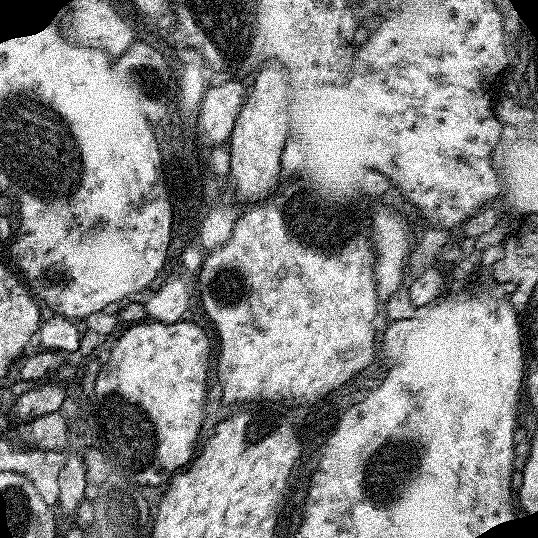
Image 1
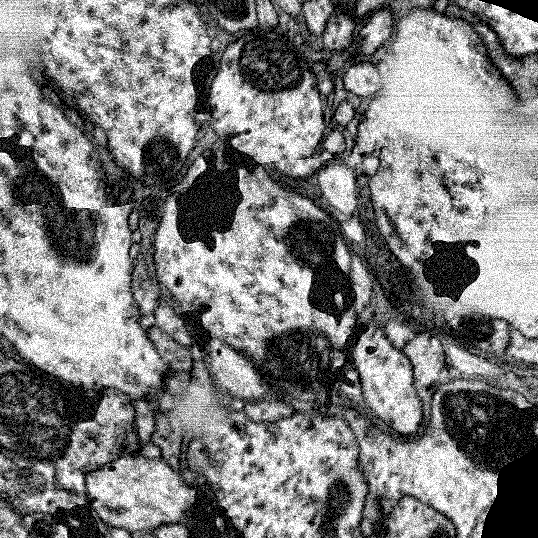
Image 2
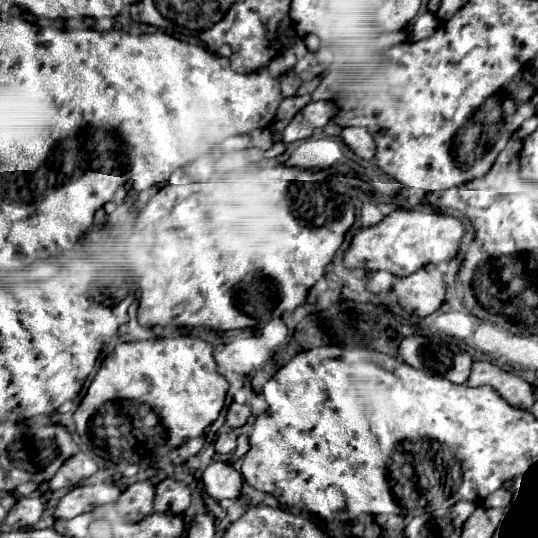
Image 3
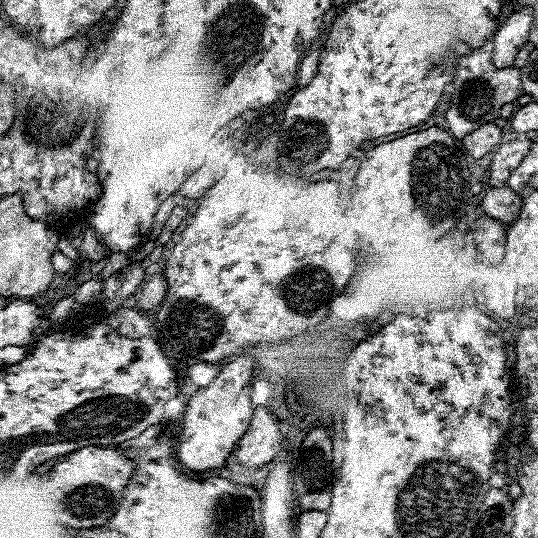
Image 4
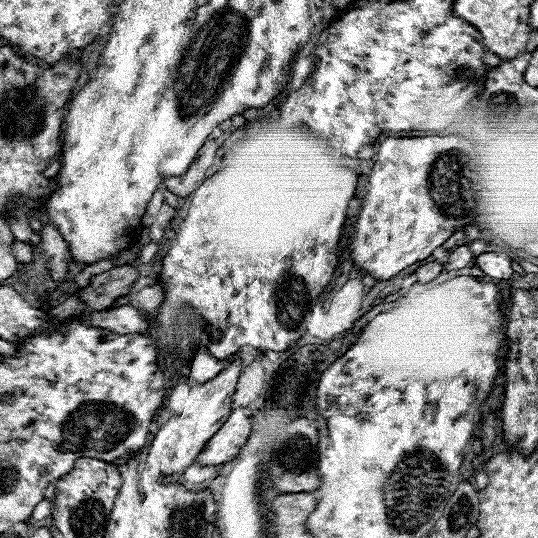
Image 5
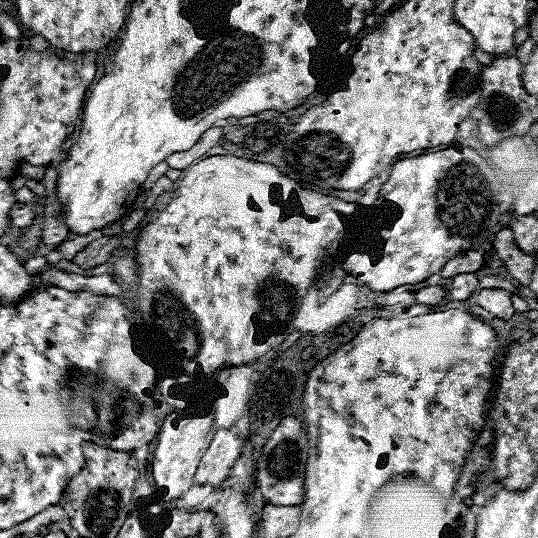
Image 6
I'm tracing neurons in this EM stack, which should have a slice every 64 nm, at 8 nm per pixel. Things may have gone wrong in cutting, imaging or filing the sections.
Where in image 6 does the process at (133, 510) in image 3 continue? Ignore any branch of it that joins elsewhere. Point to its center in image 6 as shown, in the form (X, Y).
(530, 235)

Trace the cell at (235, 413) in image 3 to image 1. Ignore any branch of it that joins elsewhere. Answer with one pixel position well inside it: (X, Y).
(135, 310)

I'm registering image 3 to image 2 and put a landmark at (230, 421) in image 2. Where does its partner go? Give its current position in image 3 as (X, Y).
(341, 115)

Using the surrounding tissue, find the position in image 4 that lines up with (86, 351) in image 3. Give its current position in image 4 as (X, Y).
(374, 123)

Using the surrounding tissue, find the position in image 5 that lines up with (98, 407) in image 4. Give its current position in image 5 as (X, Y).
(93, 411)

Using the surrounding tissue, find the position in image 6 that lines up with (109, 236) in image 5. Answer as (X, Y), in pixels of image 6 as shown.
(109, 202)

